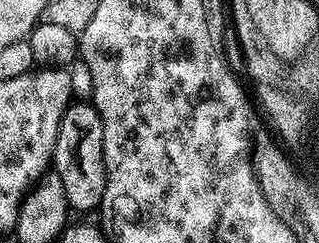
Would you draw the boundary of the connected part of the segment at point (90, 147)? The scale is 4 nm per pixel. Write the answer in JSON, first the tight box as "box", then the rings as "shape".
{"box":[53,100,107,211],"shape":[[[75,100],[67,107],[57,132],[53,170],[65,184],[67,205],[72,211],[91,210],[100,205],[107,183],[103,159],[103,125],[97,108],[90,101]]]}

